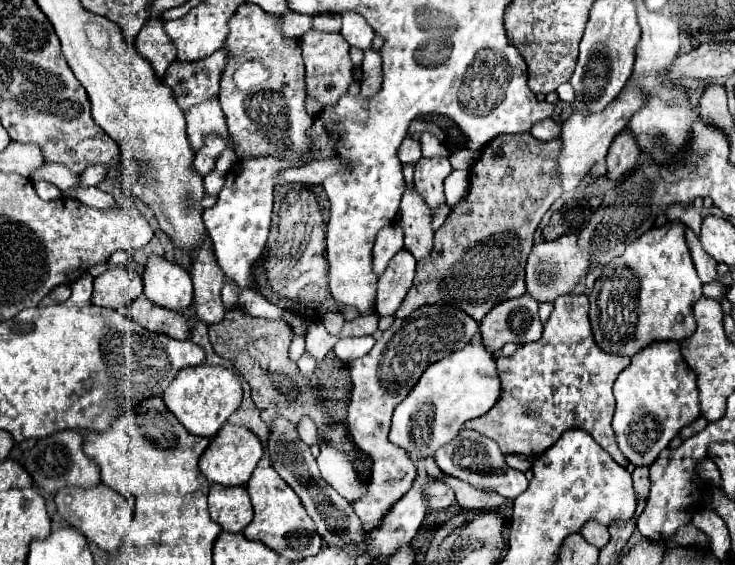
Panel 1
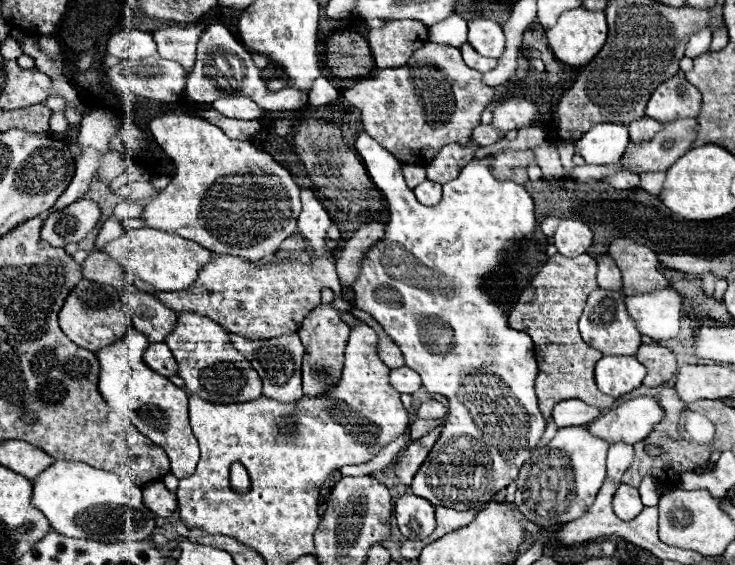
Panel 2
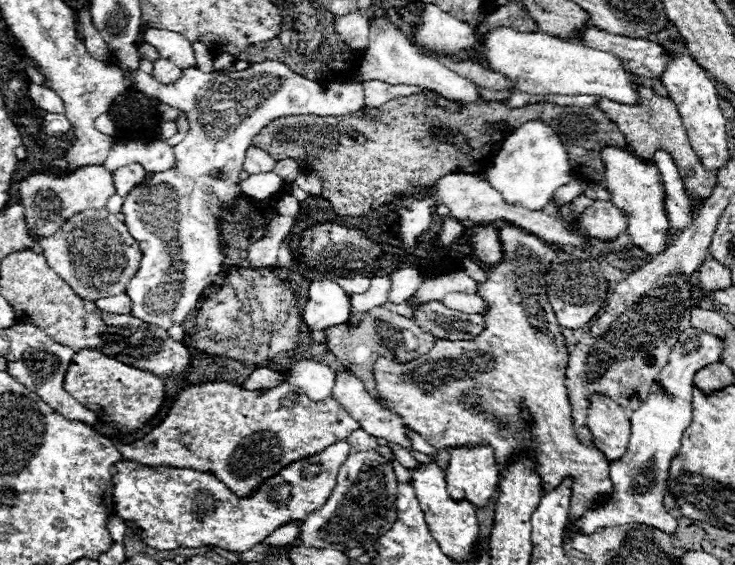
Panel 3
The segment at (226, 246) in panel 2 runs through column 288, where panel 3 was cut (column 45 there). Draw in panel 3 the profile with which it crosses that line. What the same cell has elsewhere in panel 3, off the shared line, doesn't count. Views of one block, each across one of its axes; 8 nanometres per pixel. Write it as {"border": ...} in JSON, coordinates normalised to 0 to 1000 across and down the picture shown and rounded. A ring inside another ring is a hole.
{"border":[[[141,294],[106,297],[101,304],[93,304],[90,312],[54,304],[27,322],[27,358],[35,368],[38,400],[52,421],[60,421],[76,411],[98,379],[114,375],[117,368],[122,372],[141,368],[152,343],[158,343],[152,304],[147,304]]]}

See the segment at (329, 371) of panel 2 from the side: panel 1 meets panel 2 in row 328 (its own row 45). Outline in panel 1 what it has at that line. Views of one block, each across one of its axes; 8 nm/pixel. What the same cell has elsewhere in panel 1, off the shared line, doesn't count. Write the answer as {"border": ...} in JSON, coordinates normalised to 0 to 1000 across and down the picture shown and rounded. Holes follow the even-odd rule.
{"border":[[[419,57],[408,71],[411,103],[416,113],[416,170],[427,173],[438,191],[452,191],[479,149],[479,110],[476,110],[476,78],[463,57]]]}

